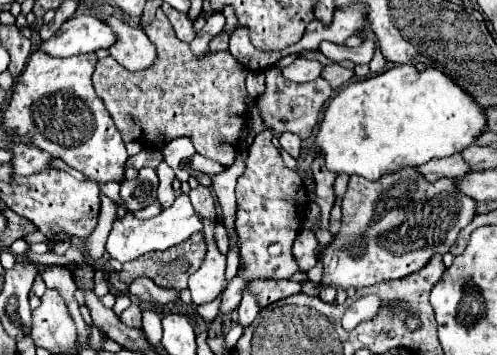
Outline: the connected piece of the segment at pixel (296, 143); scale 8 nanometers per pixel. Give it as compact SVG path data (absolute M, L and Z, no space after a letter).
M284 133L284 135L280 137L280 145L282 145L282 149L284 149L284 151L288 151L294 159L298 159L298 157L300 157L302 139L300 139L298 135L294 135L294 133Z

